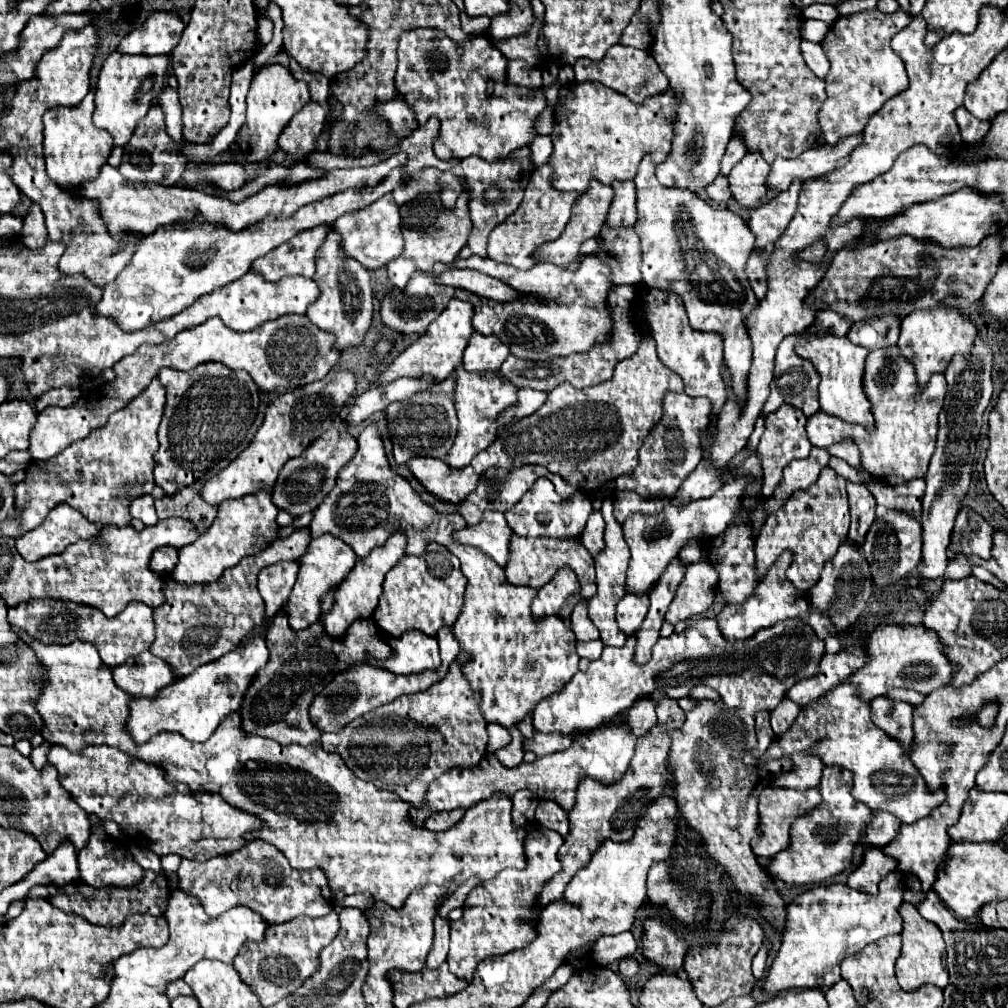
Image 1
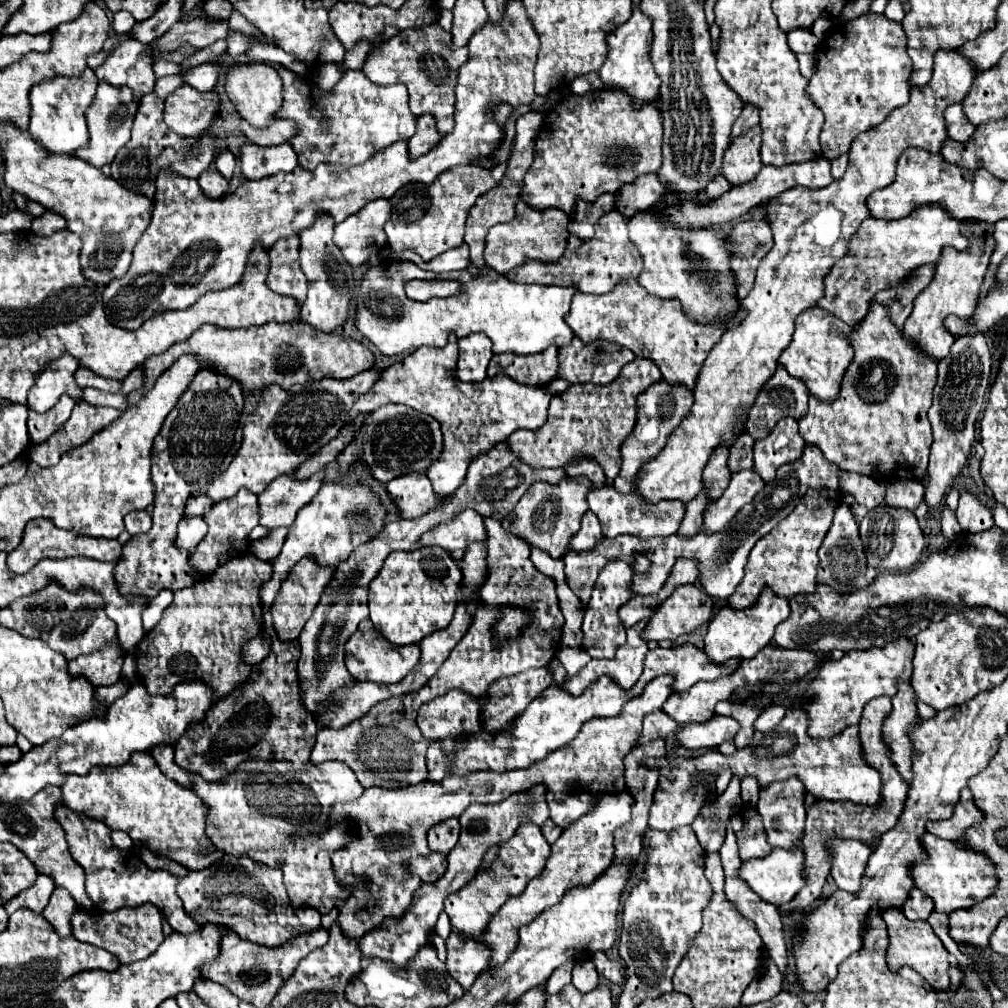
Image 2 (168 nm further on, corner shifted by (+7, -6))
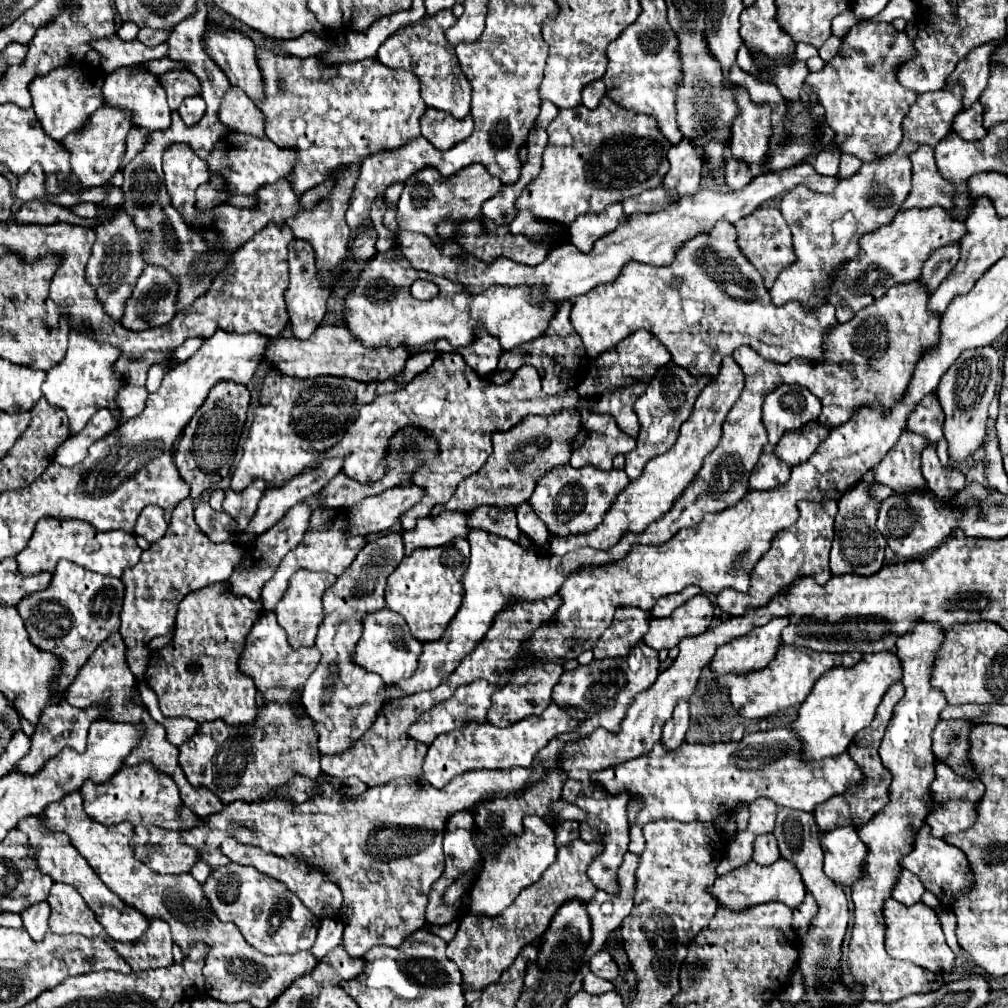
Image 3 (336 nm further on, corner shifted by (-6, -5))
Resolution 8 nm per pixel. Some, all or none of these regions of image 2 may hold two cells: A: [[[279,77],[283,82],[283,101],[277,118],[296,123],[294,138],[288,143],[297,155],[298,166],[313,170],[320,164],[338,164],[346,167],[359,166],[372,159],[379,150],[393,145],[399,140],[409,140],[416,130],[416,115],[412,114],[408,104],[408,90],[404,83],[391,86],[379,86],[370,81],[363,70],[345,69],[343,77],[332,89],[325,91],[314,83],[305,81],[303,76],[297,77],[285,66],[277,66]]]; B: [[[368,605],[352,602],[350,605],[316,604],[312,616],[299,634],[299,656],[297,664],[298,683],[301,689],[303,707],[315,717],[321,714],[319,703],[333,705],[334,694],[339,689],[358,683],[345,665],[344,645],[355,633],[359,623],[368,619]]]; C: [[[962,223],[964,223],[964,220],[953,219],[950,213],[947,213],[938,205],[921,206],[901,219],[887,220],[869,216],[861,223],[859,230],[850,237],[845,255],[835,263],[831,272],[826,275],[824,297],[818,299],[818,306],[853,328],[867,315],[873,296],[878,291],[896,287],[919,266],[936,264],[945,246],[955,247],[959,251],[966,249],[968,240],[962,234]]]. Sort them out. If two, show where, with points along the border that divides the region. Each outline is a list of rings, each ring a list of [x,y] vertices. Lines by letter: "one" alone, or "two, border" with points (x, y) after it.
A: one
B: one
C: one

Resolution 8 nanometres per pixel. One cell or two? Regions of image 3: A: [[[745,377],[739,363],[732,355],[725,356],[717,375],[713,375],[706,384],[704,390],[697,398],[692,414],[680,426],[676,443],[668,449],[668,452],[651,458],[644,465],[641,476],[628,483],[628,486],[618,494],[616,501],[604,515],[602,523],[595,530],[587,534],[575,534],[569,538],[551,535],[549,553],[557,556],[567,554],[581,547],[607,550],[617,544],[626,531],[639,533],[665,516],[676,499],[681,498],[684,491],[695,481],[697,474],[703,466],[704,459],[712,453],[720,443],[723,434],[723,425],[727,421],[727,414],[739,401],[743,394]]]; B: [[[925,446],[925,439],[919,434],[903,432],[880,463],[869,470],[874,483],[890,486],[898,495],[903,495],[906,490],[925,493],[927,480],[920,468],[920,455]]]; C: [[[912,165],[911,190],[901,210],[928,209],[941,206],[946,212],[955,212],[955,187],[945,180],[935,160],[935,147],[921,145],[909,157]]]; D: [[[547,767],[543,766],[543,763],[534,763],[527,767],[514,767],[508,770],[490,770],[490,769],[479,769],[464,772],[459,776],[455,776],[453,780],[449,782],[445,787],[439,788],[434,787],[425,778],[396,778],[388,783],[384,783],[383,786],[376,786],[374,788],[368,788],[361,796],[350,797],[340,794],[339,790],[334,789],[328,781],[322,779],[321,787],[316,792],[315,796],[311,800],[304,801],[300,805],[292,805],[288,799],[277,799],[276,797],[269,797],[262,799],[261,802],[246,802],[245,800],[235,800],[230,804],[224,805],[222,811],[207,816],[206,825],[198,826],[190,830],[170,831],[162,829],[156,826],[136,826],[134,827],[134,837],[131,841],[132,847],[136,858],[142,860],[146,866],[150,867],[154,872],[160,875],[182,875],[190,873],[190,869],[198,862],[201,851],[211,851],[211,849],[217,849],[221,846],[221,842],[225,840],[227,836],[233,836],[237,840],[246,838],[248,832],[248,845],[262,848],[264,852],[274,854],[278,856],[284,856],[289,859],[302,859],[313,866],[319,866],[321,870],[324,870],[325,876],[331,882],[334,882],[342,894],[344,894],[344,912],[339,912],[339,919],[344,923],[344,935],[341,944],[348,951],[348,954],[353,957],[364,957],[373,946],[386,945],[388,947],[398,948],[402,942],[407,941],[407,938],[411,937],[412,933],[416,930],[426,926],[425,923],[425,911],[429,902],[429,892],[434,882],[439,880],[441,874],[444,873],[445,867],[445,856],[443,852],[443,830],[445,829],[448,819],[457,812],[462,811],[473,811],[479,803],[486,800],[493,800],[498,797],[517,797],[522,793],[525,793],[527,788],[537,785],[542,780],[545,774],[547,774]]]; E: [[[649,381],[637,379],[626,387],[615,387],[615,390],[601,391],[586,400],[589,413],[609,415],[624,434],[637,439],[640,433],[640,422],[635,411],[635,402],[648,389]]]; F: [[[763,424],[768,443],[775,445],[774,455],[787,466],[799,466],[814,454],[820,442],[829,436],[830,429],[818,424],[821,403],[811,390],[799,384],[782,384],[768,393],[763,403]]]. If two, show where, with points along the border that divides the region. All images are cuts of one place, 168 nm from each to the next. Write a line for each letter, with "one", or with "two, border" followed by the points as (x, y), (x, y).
A: one
B: one
C: one
D: one
E: one
F: two, border (816, 421), (812, 420), (797, 429), (788, 430), (774, 444)

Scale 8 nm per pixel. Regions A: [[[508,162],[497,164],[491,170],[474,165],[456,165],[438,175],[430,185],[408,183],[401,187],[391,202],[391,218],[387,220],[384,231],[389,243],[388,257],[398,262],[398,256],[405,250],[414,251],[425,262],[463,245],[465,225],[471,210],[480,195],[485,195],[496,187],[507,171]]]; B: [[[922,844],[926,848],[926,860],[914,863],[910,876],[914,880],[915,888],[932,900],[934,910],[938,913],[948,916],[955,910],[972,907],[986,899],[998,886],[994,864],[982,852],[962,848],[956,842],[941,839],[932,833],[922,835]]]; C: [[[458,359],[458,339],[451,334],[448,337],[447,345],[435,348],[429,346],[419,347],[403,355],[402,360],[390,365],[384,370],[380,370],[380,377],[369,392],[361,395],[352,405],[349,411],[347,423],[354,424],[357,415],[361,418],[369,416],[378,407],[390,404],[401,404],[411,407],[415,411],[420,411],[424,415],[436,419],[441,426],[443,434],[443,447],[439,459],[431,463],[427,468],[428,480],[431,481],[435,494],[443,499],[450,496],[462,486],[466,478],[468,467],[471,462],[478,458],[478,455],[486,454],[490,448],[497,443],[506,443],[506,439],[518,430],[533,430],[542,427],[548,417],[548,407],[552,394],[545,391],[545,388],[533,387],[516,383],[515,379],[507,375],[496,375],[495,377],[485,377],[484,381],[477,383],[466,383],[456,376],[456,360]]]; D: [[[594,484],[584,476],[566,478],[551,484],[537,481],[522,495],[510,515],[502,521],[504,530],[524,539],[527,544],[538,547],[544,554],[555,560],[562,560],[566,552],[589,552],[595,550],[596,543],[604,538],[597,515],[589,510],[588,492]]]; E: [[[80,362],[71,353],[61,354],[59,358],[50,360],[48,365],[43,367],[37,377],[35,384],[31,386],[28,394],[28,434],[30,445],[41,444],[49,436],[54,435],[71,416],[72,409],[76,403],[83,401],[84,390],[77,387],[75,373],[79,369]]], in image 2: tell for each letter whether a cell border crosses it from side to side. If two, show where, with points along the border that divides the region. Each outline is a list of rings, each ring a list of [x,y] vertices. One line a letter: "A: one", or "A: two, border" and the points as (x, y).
A: one
B: one
C: one
D: two, border (588, 509), (582, 515), (579, 528), (567, 543), (566, 551)
E: two, border (75, 403), (69, 396), (64, 394), (45, 411), (37, 411), (33, 408), (28, 409)

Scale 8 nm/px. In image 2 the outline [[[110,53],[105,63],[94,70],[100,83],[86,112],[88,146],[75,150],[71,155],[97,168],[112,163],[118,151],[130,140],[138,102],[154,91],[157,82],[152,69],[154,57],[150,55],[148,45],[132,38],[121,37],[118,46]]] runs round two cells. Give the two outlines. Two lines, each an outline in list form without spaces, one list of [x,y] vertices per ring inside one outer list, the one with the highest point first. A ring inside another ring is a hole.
[[[121,37],[118,46],[110,52],[109,58],[94,70],[99,82],[113,87],[130,87],[135,102],[154,91],[157,78],[152,65],[154,57],[150,55],[148,45],[140,41]]]
[[[105,82],[98,83],[95,97],[86,112],[88,127],[88,146],[74,151],[71,156],[85,161],[93,167],[101,168],[112,163],[118,151],[131,138],[132,125],[137,114],[138,102],[135,102],[130,87],[113,87]]]

